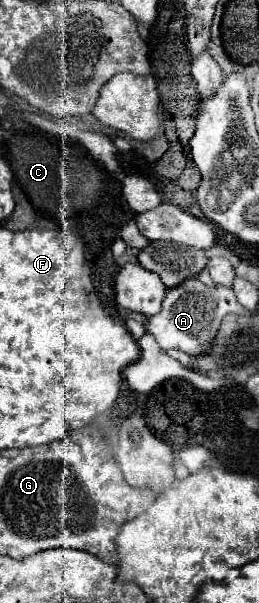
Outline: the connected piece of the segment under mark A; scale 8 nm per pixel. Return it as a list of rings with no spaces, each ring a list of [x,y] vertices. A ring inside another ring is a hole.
[[[187,279],[183,283],[179,283],[173,289],[167,289],[161,311],[153,317],[147,317],[147,325],[145,329],[155,335],[157,343],[163,349],[181,349],[189,355],[199,355],[205,353],[209,349],[209,341],[213,341],[221,319],[231,313],[231,311],[239,311],[243,309],[233,295],[231,287],[207,287],[205,283],[201,283],[199,279]]]

